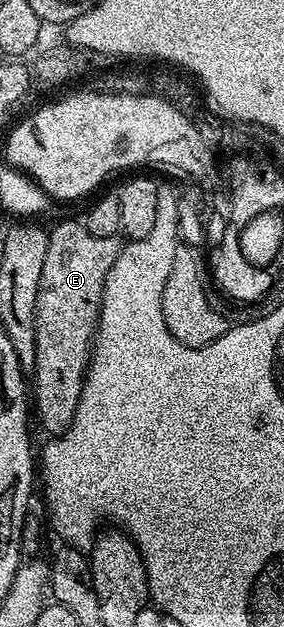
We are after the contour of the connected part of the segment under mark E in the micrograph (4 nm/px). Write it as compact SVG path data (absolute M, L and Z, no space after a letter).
M80 219L65 220L62 224L55 225L49 232L47 262L43 266L43 274L39 282L39 298L35 302L35 366L31 369L31 396L35 401L36 423L38 420L49 431L48 435L50 437L60 436L61 433L67 430L67 426L71 426L71 422L75 418L75 410L79 406L79 398L85 381L85 372L89 368L89 358L93 351L93 338L97 335L97 320L101 317L101 299L107 282L107 274L111 270L111 266L115 266L115 258L119 258L122 247L122 241L117 236L91 234L91 230L87 230Z

